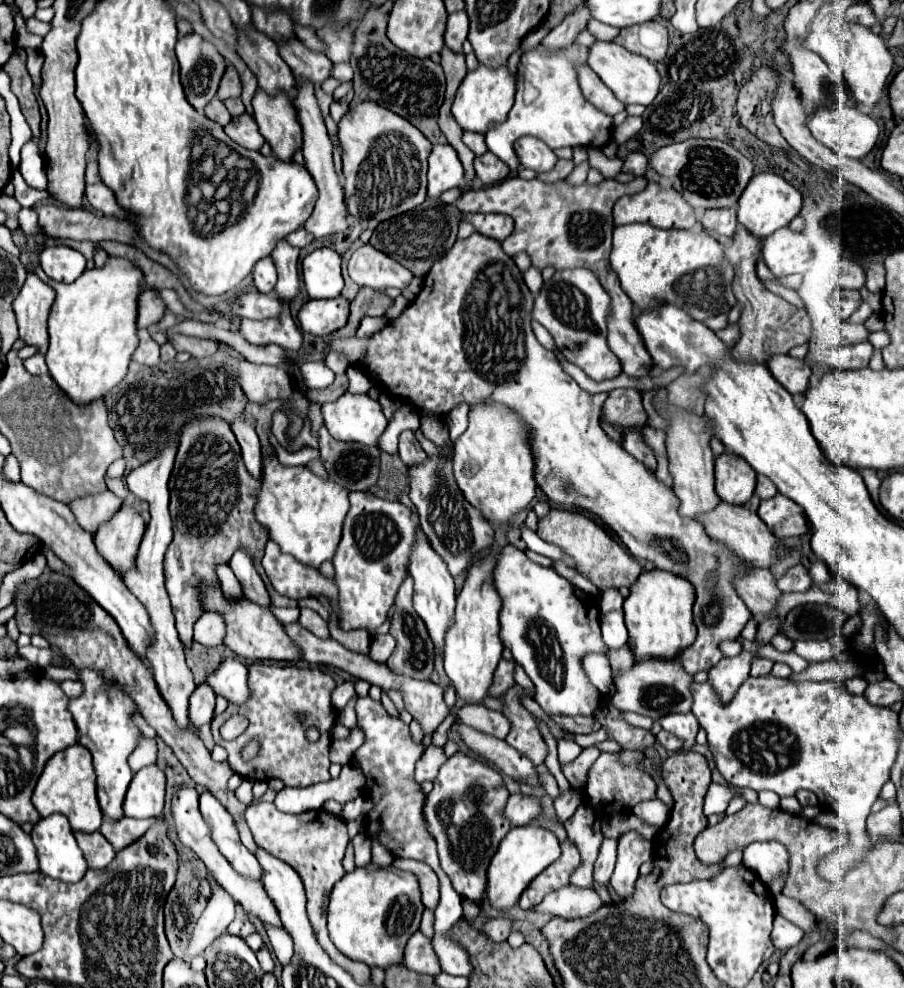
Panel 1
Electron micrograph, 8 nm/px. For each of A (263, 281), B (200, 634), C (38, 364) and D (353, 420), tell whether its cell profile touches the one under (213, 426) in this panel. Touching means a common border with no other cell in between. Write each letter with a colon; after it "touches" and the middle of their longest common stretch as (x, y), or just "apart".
A: apart
B: touches (193, 626)
C: apart
D: apart

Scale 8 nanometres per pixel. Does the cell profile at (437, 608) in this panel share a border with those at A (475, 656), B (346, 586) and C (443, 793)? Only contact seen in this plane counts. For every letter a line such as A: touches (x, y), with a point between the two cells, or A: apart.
A: touches (450, 627)
B: touches (412, 551)
C: apart

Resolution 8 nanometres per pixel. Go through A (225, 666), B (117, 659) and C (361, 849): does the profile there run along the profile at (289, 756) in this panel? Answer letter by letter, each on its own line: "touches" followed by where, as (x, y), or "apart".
A: touches (247, 687)
B: touches (230, 767)
C: apart

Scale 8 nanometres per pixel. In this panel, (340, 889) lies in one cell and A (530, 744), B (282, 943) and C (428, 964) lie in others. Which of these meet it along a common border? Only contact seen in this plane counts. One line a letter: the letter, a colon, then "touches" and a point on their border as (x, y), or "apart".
A: apart
B: apart
C: touches (405, 946)

